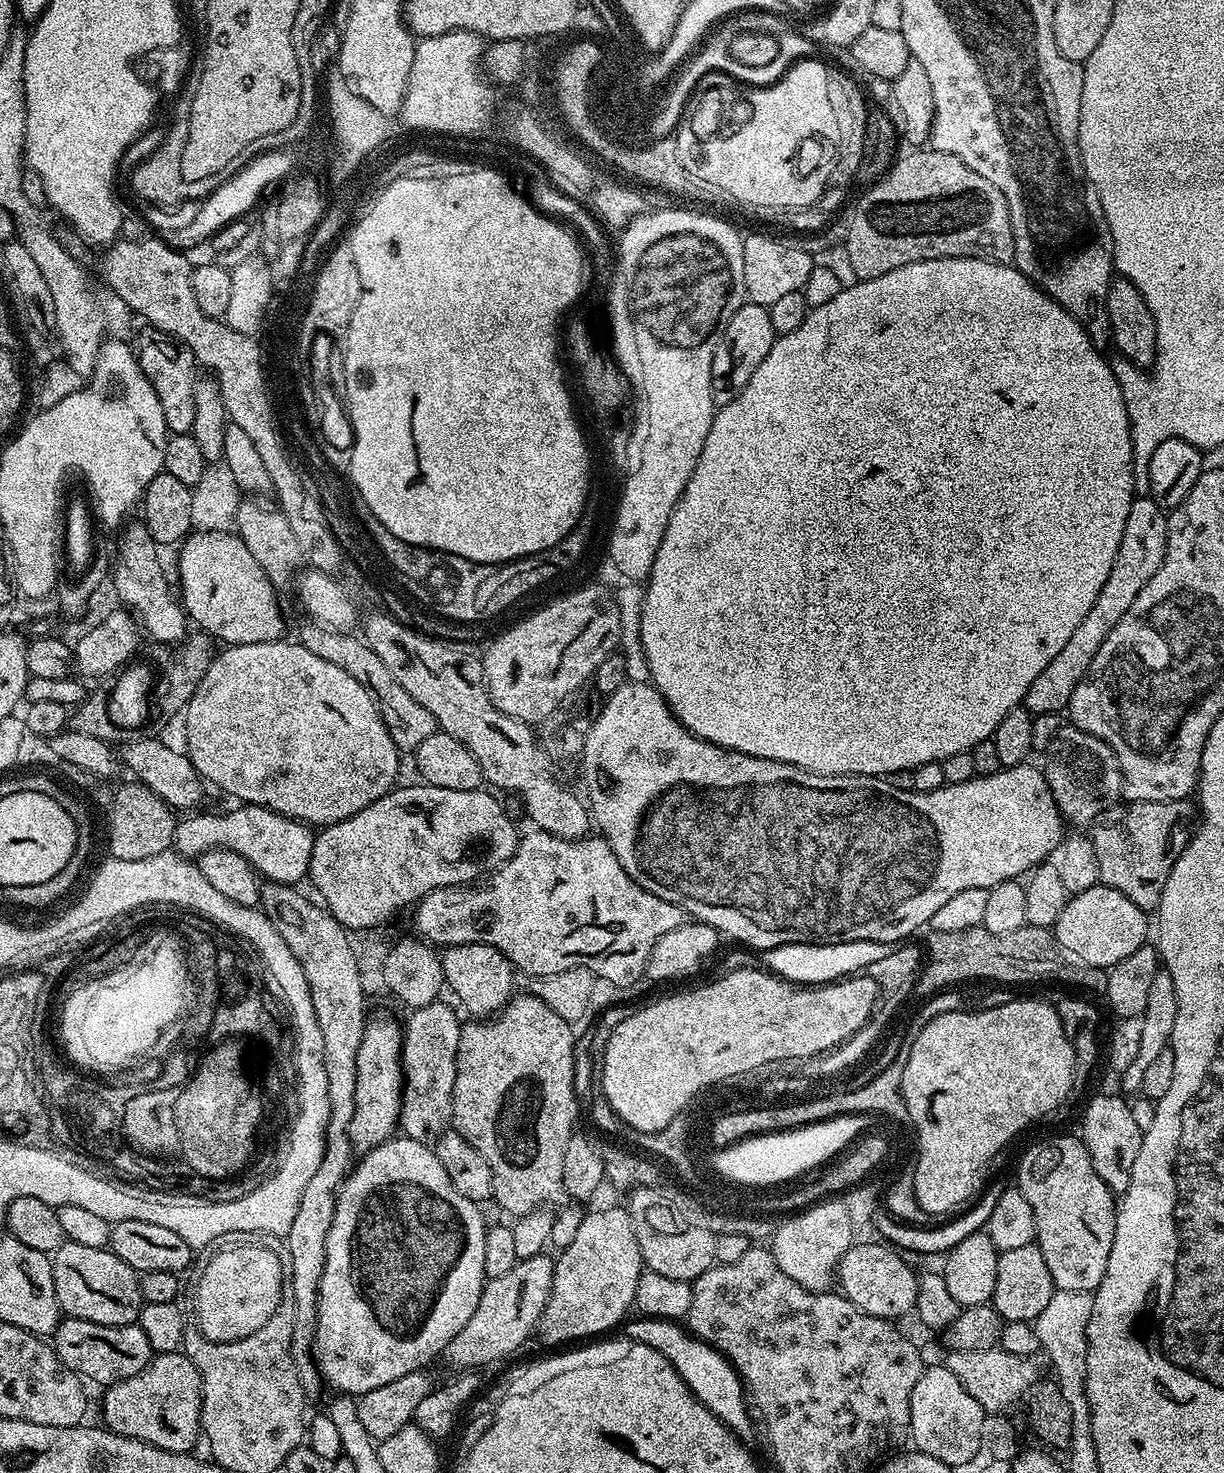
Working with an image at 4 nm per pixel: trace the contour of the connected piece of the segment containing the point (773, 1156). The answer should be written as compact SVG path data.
M849 1114L835 1117L834 1122L820 1121L784 1133L769 1132L760 1144L757 1137L748 1137L730 1147L716 1148L710 1164L718 1175L732 1181L735 1185L747 1188L774 1188L792 1180L841 1155L865 1131L869 1117L864 1114Z

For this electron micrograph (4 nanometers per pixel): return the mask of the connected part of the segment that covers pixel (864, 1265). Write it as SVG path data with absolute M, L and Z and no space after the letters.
M884 1242L853 1243L836 1267L835 1279L839 1291L854 1306L858 1306L858 1310L883 1320L899 1321L899 1316L907 1312L909 1315L915 1309L918 1298L918 1272L902 1257L895 1247Z

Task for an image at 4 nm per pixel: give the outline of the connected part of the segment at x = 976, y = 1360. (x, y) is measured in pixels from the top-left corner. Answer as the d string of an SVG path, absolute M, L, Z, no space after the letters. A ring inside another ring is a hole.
M997 1346L990 1350L949 1351L948 1357L942 1360L945 1368L966 1386L966 1394L984 1407L985 1413L1007 1413L1016 1403L1027 1397L1028 1391L1041 1379L1040 1368L1028 1356L1015 1356L1012 1352L1003 1352Z

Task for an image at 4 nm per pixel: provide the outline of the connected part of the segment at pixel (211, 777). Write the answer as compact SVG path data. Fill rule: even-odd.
M288 638L257 644L234 644L223 650L225 652L215 653L204 677L198 682L187 707L182 712L184 736L188 739L186 755L196 768L196 773L211 787L213 784L214 787L221 788L226 795L233 796L236 802L257 804L283 816L289 816L292 820L300 820L309 826L327 826L342 822L358 814L358 810L366 810L366 806L370 806L375 800L392 791L397 783L396 775L400 772L402 753L394 746L382 722L380 712L376 708L376 703L370 698L364 685L350 678L350 674L346 674L342 666L334 666L334 662L326 662L326 658L318 658L318 654L311 652L305 644L299 642L291 644Z

